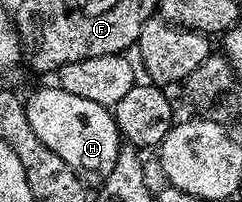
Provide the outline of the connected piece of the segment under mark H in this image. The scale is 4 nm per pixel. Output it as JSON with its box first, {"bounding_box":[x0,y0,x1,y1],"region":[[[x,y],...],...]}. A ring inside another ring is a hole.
{"bounding_box":[25,85,120,185],"region":[[[59,85],[38,87],[25,100],[28,125],[56,157],[60,157],[87,185],[100,185],[112,173],[120,150],[120,134],[111,108],[68,92]]]}

